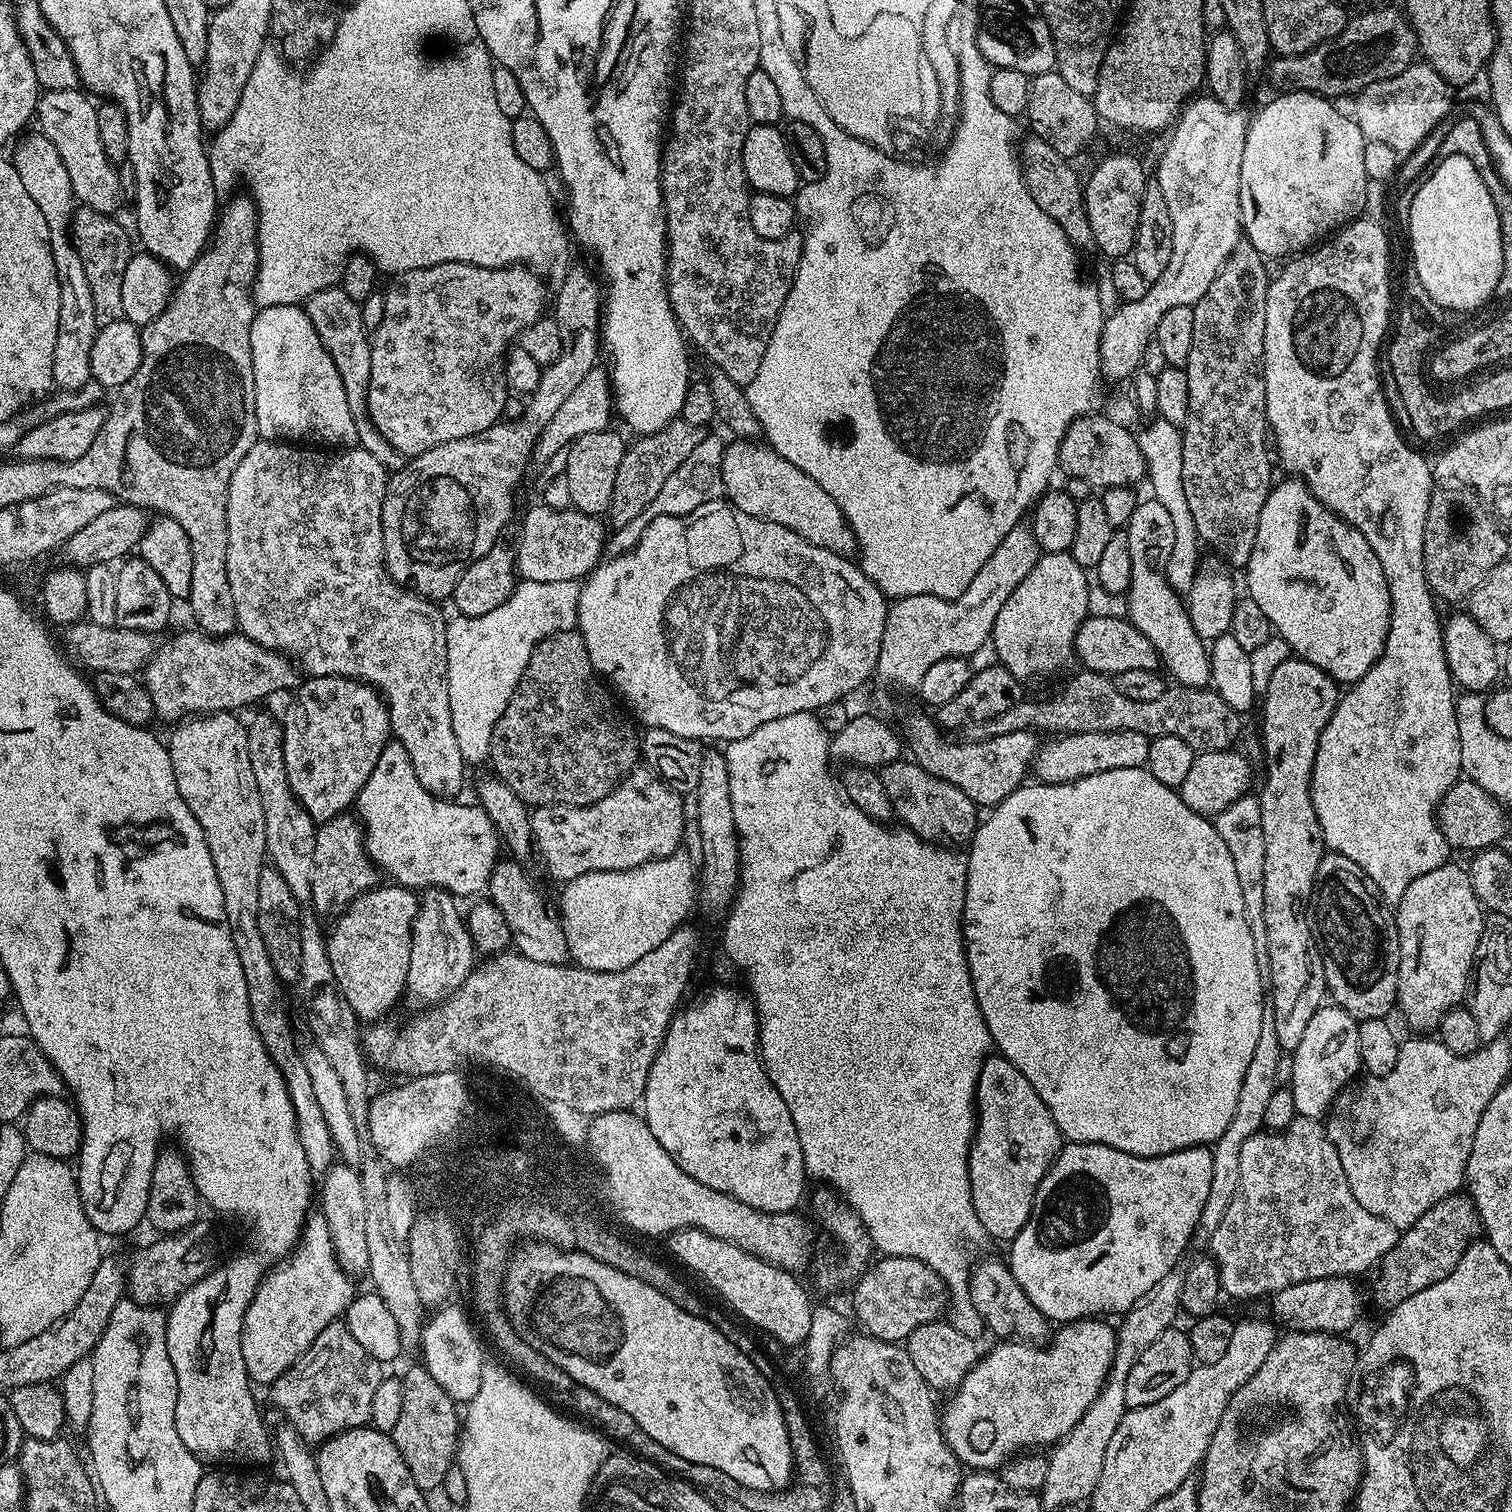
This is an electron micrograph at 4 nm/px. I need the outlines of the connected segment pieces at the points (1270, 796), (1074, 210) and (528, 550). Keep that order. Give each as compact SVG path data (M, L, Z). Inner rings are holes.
M1290 658L1274 670L1262 693L1264 717L1260 736L1264 739L1264 789L1258 792L1262 810L1262 835L1266 838L1266 886L1264 921L1271 980L1270 1007L1274 1010L1274 1031L1285 1053L1296 1051L1310 1018L1322 1007L1327 993L1325 970L1318 946L1308 925L1312 889L1316 887L1318 862L1325 854L1322 826L1314 814L1310 782L1318 738L1330 722L1341 689L1318 666Z
M1031 134L1025 136L1025 140L1023 137L1018 144L1018 159L1020 168L1024 172L1024 181L1034 202L1038 202L1038 206L1042 206L1042 210L1046 210L1046 214L1050 214L1050 218L1054 218L1054 222L1058 222L1058 226L1062 226L1062 230L1073 248L1077 250L1095 249L1094 234L1090 230L1090 222L1086 218L1084 209L1082 176L1072 169L1073 161L1067 156L1058 154L1058 150L1054 150L1054 146L1042 142L1042 138Z
M537 502L520 524L520 541L514 547L514 568L520 580L530 582L583 581L601 563L606 552L605 521L575 508L552 508Z

